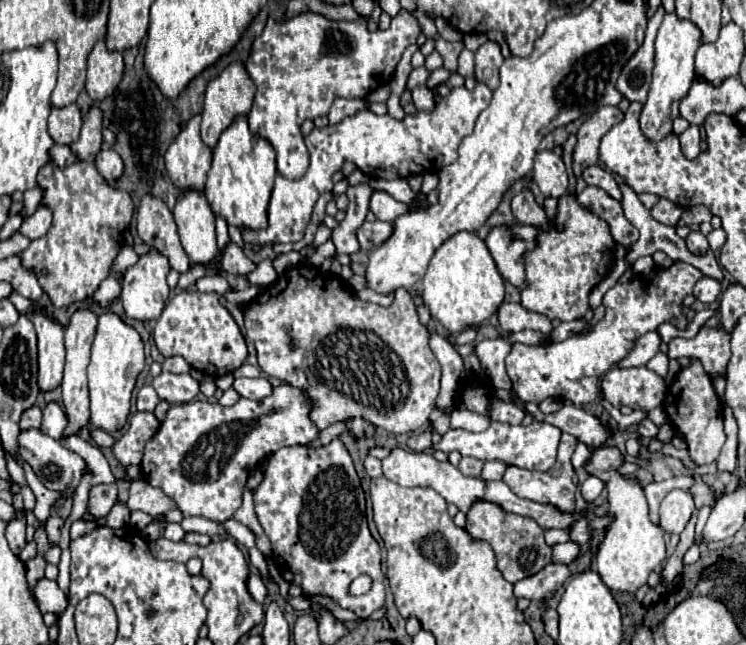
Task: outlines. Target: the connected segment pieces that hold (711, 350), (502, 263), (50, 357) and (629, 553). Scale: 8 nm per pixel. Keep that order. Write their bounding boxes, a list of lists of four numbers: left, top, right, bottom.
[[676,326,730,380],[486,224,538,290],[28,304,66,390],[586,444,666,592]]

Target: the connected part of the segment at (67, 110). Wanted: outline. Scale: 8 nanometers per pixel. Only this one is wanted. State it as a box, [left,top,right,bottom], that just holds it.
[48,104,82,144]

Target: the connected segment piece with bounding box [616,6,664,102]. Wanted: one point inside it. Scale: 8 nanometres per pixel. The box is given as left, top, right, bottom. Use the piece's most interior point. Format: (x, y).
(634, 82)

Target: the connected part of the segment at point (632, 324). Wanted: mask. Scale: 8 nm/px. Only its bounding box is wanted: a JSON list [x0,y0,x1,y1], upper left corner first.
[506,262,702,406]

